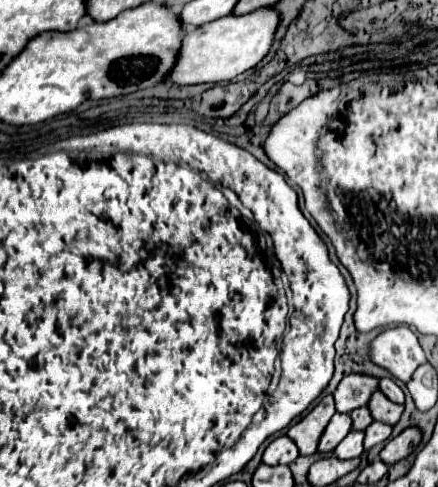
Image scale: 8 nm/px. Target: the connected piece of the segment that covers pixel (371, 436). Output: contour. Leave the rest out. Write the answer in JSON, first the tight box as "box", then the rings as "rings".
{"box":[364,421,392,449],"rings":[[[374,421],[370,427],[366,427],[366,439],[364,439],[364,447],[366,447],[366,449],[372,449],[374,445],[388,441],[390,433],[392,433],[392,427],[390,427],[390,425],[380,423],[380,421]]]}

